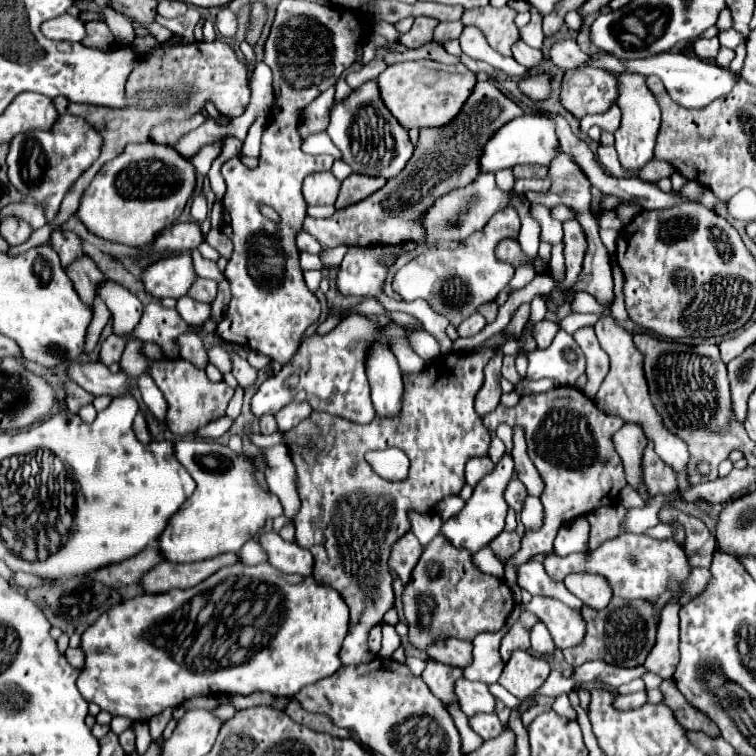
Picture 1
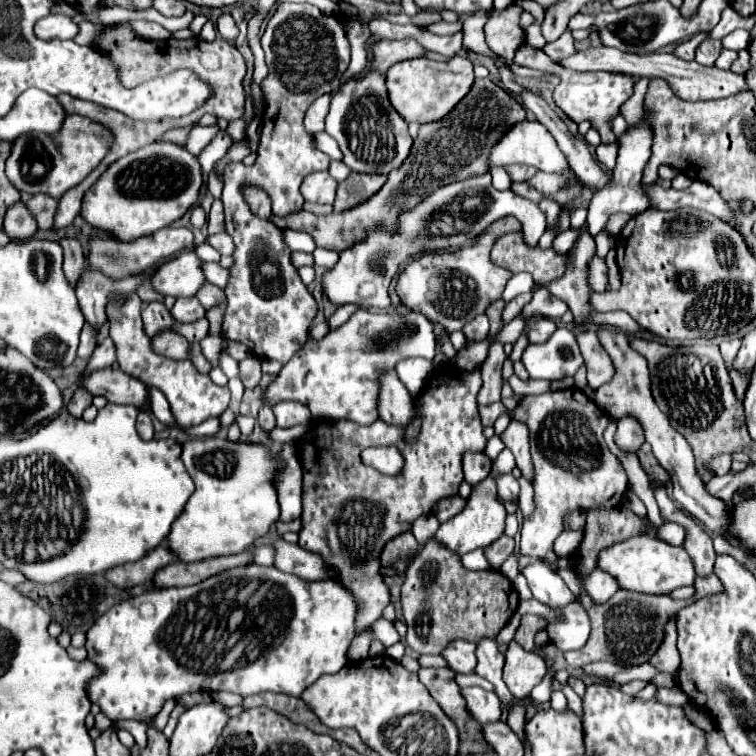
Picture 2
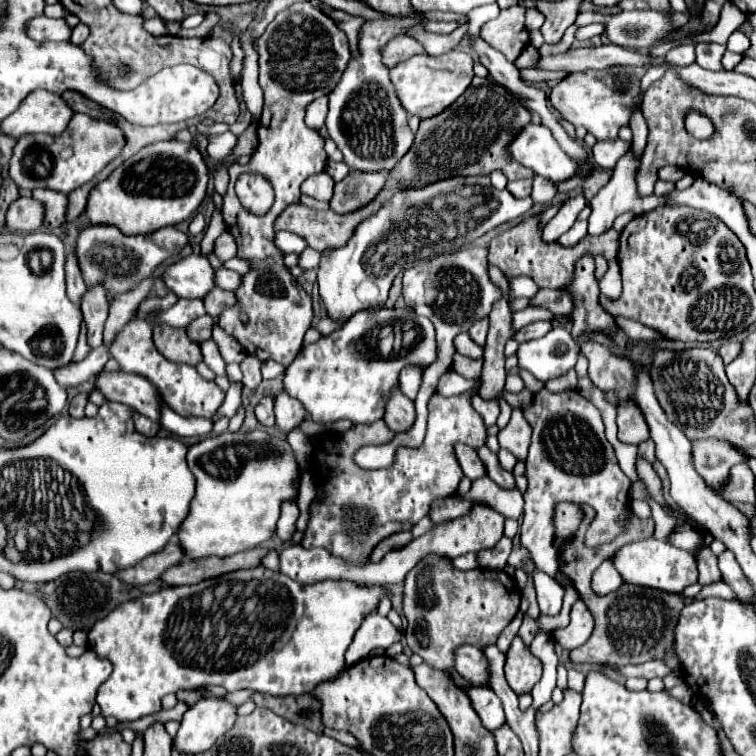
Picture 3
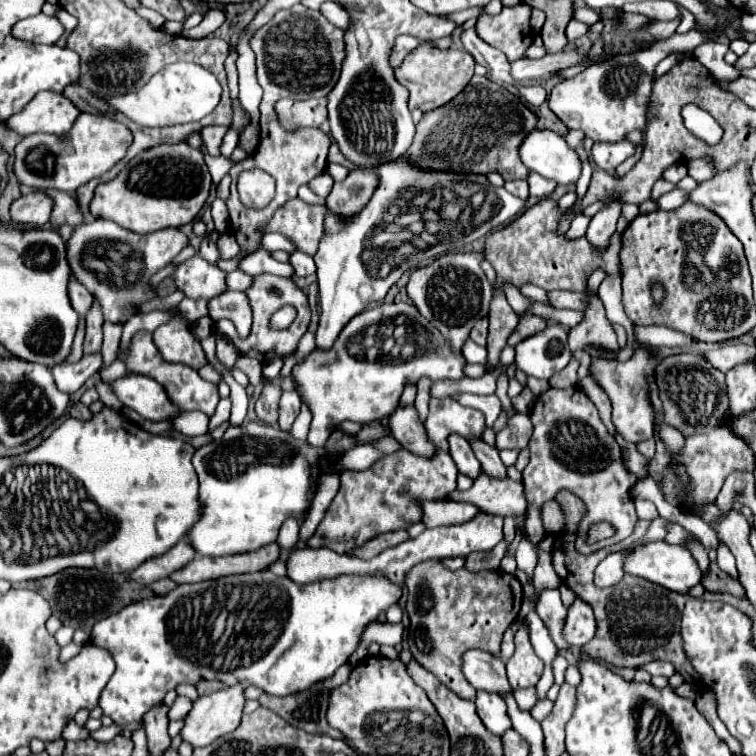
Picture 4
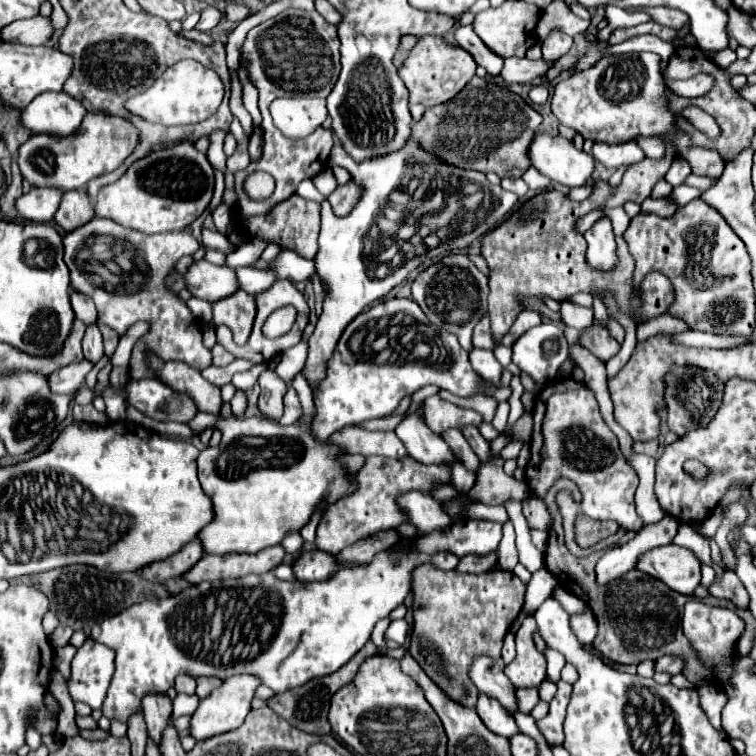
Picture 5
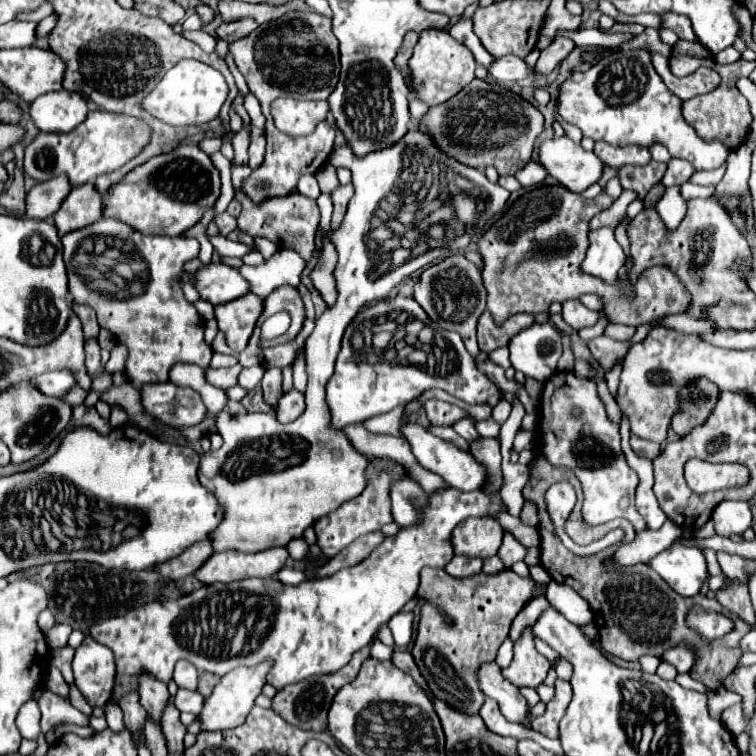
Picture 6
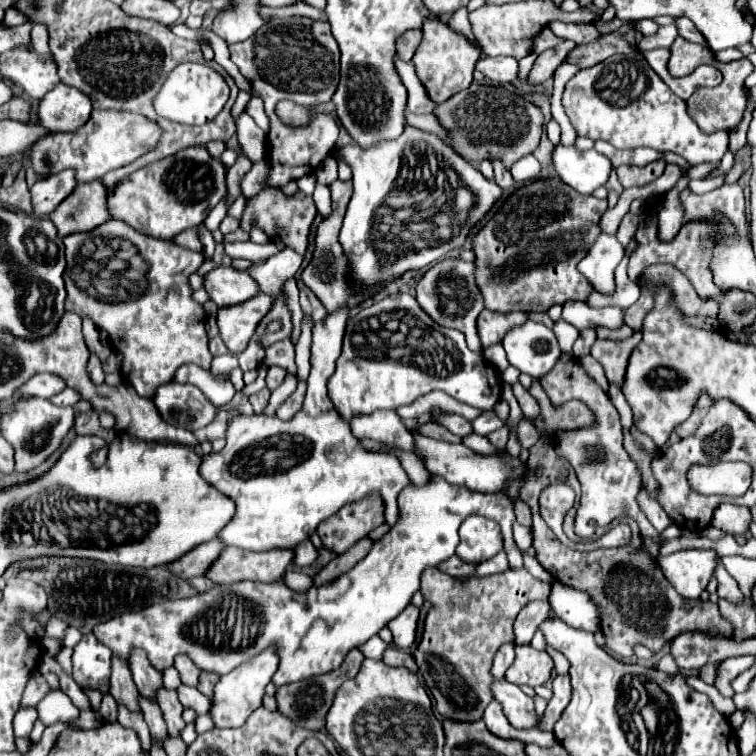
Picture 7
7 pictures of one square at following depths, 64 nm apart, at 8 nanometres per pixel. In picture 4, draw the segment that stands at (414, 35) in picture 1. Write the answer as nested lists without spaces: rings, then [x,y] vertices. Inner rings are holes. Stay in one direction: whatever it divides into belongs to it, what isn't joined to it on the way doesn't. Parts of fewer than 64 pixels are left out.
[[[398,36],[398,42],[394,44],[394,50],[392,50],[392,56],[390,56],[390,64],[394,68],[398,68],[402,64],[402,60],[410,54],[410,50],[414,50],[414,46],[418,46],[420,40],[412,38],[412,36]]]

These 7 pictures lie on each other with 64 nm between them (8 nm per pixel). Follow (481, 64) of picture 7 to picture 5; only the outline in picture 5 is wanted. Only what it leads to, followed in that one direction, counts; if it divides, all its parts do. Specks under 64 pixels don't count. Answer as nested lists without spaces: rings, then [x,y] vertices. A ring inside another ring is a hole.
[[[504,58],[504,66],[500,70],[500,76],[512,84],[528,84],[534,82],[538,78],[542,78],[546,74],[546,70],[550,70],[552,66],[546,66],[546,62],[542,60],[528,60],[528,58]]]

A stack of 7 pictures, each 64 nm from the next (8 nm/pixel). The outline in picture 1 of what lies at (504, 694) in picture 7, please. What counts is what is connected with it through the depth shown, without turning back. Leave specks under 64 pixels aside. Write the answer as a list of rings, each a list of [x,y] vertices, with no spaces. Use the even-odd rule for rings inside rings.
[[[450,638],[446,642],[436,642],[430,650],[426,650],[426,654],[442,664],[466,668],[472,662],[472,642]]]

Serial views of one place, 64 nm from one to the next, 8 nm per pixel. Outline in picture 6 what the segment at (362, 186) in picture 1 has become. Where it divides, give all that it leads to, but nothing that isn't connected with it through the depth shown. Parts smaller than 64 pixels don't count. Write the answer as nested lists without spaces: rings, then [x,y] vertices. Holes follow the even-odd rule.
[[[346,184],[346,186],[338,186],[334,192],[332,192],[332,202],[334,202],[334,216],[332,216],[332,226],[340,226],[342,218],[344,218],[344,212],[346,212],[346,206],[350,202],[354,194],[354,188],[352,184]]]

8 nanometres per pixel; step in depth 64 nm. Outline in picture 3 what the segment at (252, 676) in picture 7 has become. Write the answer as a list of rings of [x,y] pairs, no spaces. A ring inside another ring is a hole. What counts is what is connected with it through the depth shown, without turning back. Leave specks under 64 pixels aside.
[[[224,696],[200,698],[182,718],[180,730],[174,738],[178,752],[198,754],[208,750],[222,734],[226,734],[236,722],[236,706]]]

